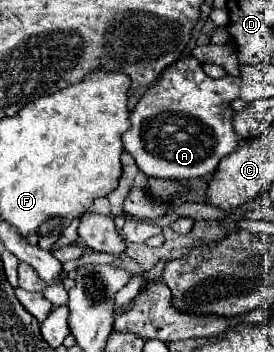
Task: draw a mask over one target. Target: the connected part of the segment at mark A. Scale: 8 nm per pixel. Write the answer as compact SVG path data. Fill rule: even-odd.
M196 57L172 63L136 103L134 117L130 115L134 125L122 135L124 149L148 177L192 179L214 173L220 159L236 151L242 141L232 127L234 111L230 107L230 101L240 97L240 85L237 76L208 77Z

